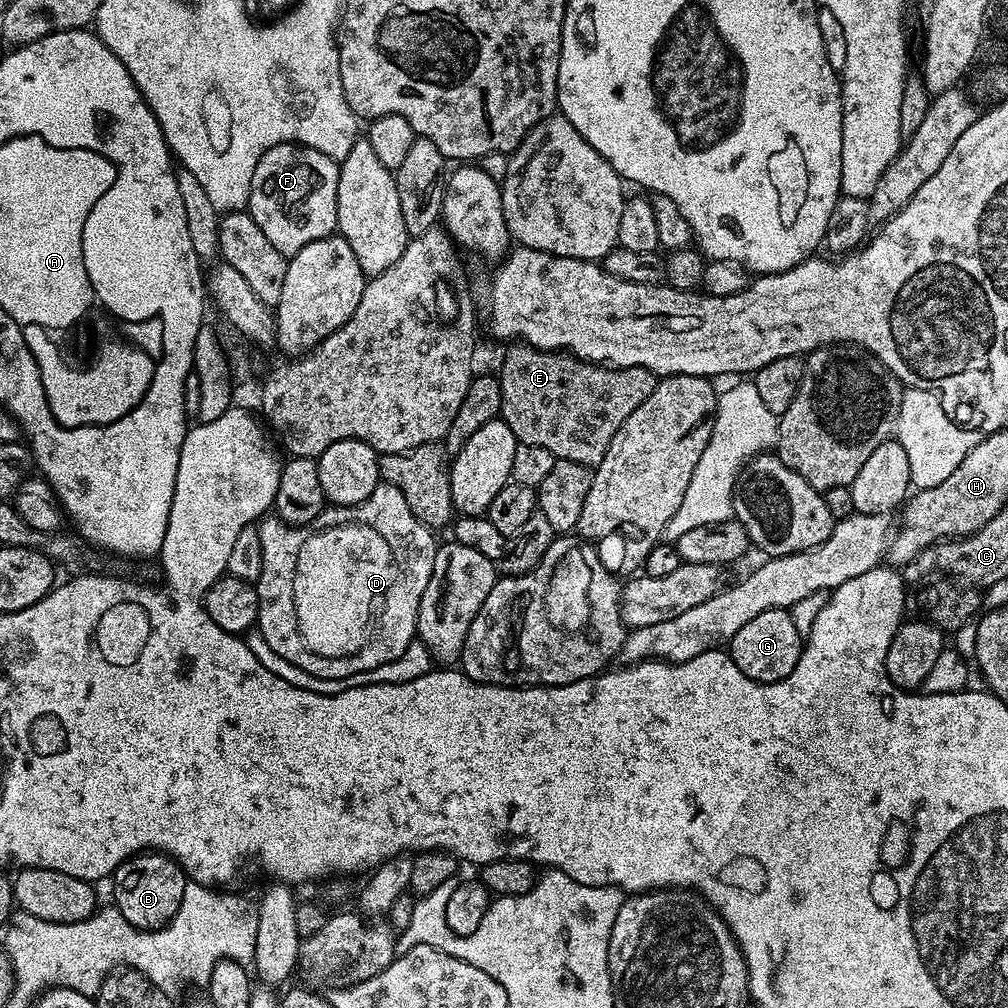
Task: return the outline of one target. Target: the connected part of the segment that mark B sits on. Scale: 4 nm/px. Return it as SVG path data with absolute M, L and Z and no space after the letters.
M145 850L122 861L110 877L114 907L136 928L163 928L174 918L189 881L183 868L171 856Z

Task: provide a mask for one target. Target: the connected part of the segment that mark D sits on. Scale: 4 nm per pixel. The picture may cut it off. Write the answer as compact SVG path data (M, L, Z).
M381 482L370 494L370 498L357 504L325 507L324 511L318 513L309 524L287 524L285 520L272 514L259 521L258 531L262 544L262 574L254 582L260 603L258 631L262 634L262 638L266 638L266 642L270 642L270 650L274 650L274 654L282 654L286 662L294 662L294 666L326 682L335 682L356 678L361 672L369 672L375 668L381 668L383 664L392 663L408 649L412 640L417 639L418 606L422 602L423 592L426 591L426 582L430 582L430 570L434 570L434 554L438 547L438 540L432 537L435 536L433 529L423 524L410 510L398 486Z

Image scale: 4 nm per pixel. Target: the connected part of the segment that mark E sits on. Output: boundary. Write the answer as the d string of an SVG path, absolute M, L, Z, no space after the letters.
M512 342L504 352L498 379L502 390L499 419L514 430L514 438L522 444L546 446L557 460L569 460L595 466L602 462L614 434L638 410L638 406L656 388L658 380L644 368L614 368L580 360L571 352L544 352L523 342Z

